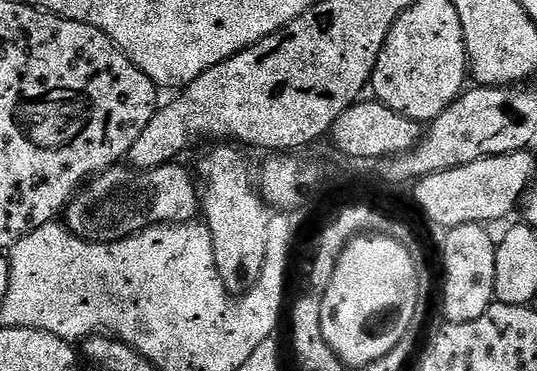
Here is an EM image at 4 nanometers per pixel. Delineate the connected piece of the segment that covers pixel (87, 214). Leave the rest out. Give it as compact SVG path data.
M180 163L153 169L125 168L119 164L113 165L106 175L91 178L69 201L66 224L73 233L87 241L125 241L152 225L191 222L201 205L197 182Z

